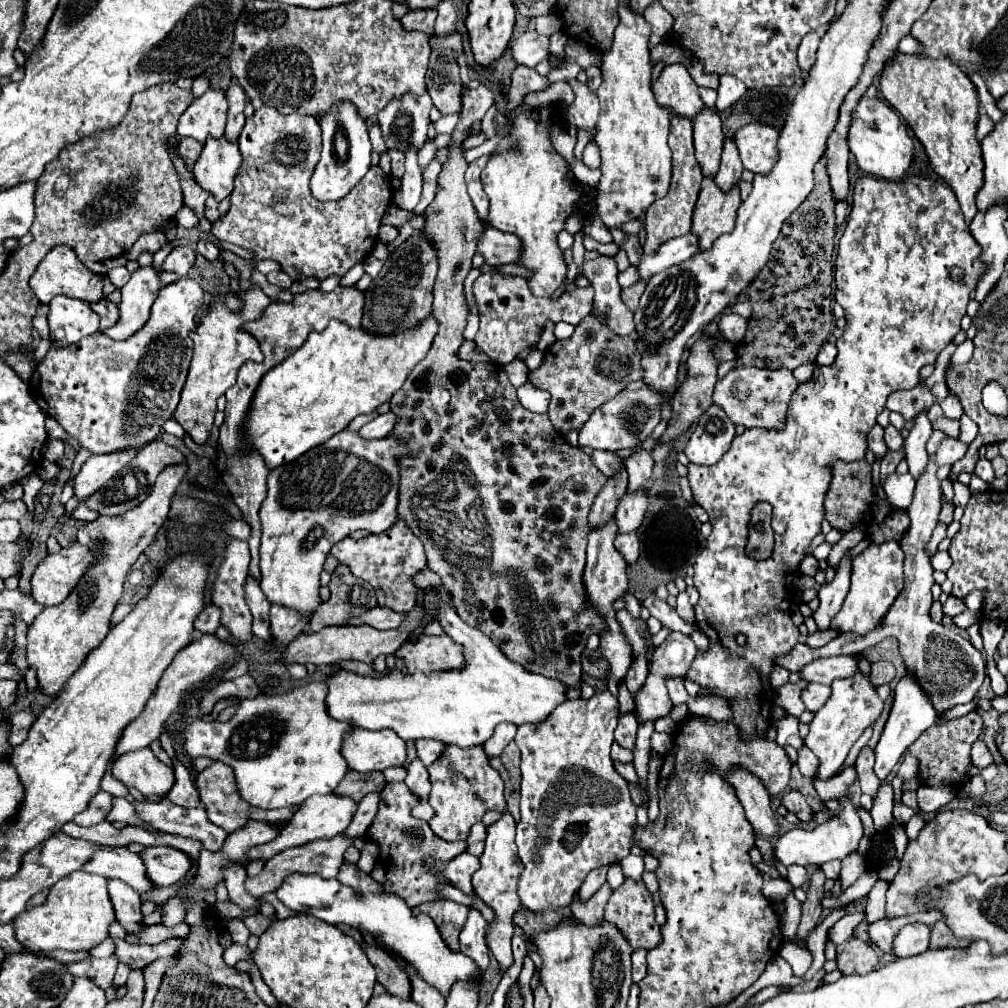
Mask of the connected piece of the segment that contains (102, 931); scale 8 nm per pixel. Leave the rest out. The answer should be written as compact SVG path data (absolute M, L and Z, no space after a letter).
M78 870L60 878L52 888L42 906L24 910L14 918L16 938L30 952L50 952L50 950L92 950L102 940L108 938L108 928L116 922L114 906L106 888L106 878Z

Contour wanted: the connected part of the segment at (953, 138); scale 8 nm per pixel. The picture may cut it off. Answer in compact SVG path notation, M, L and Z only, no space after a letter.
M894 54L890 64L880 74L882 98L886 98L910 124L918 140L924 144L930 164L954 190L964 220L970 224L978 208L974 202L976 192L982 188L984 162L980 142L976 140L978 122L978 94L966 72L962 72L950 58L924 58L914 54Z

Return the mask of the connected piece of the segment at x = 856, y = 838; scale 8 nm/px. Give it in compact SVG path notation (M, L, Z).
M846 798L846 802L842 804L840 814L836 814L834 818L818 824L814 830L796 828L796 830L790 830L790 832L782 834L776 842L776 846L774 846L774 856L784 866L790 866L790 864L800 864L800 866L816 864L816 866L822 866L824 862L844 860L848 854L858 852L860 838L864 838L862 822L856 814L856 810L850 804L850 798Z

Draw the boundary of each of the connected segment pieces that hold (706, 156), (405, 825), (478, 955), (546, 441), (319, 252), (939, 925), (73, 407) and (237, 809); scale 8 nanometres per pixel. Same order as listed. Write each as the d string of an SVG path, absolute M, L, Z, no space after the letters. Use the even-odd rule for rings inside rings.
M704 108L694 118L694 148L704 176L714 176L718 172L722 142L724 142L724 132L718 112Z
M404 782L400 784L386 784L382 790L382 802L380 802L380 810L374 818L374 822L368 828L368 838L378 842L380 846L380 856L376 862L376 868L372 870L372 878L376 882L380 882L384 886L384 890L390 890L394 894L402 894L402 898L406 898L406 904L410 904L412 908L422 904L422 902L430 902L440 896L440 884L442 878L430 874L422 860L432 856L438 860L450 860L458 854L462 854L466 850L466 842L446 842L440 840L426 822L416 820L410 810L420 802L420 798L406 788Z
M470 908L468 920L460 932L460 952L474 958L482 970L488 968L488 944L486 944L486 926L488 922L480 914L480 910Z
M478 86L476 90L462 94L462 98L462 120L454 130L450 158L442 166L436 198L424 212L424 232L434 240L440 260L432 308L434 316L440 320L440 330L428 356L410 372L402 390L390 400L390 410L398 416L390 436L398 438L410 454L398 460L398 518L422 540L428 568L442 578L444 588L450 590L448 594L454 608L466 624L482 630L508 658L514 658L514 662L520 662L528 670L558 678L566 682L566 686L576 686L582 678L580 660L588 638L608 630L606 620L596 606L590 604L584 586L586 536L590 530L588 514L606 476L582 448L570 446L566 438L552 428L546 414L534 414L522 408L516 388L508 382L502 366L492 362L474 364L458 356L462 332L470 314L464 280L472 268L478 234L484 230L466 192L464 172L468 162L462 156L460 144L466 138L468 128L482 120L486 110L494 104L494 90L490 86ZM436 388L450 392L446 404L434 402L432 392Z
M262 106L254 112L252 118L246 120L246 126L238 138L240 152L242 152L242 166L238 170L234 190L232 190L232 206L230 210L212 224L212 234L218 240L226 240L236 244L244 250L254 254L256 262L262 260L276 260L280 262L282 270L290 276L298 276L294 280L316 276L324 280L332 274L346 274L356 262L370 256L374 250L378 228L382 224L382 216L392 200L392 184L390 178L376 166L358 182L358 186L338 202L320 202L310 192L310 178L314 166L320 160L322 150L322 136L320 124L316 118L300 116L300 114L280 114L270 106ZM278 188L286 188L288 196L284 200L274 200L274 192Z
M938 920L932 926L930 932L930 950L942 950L942 948L966 948L970 942L966 940L956 940L950 930L946 930L946 924L942 920Z
M186 276L160 290L152 304L150 320L126 342L114 342L112 338L106 338L106 334L96 332L70 346L52 344L30 378L30 390L36 394L38 406L48 416L56 418L68 436L78 440L82 448L88 448L94 454L106 454L130 446L142 448L146 442L156 438L156 434L162 430L162 424L178 406L194 352L190 332L194 332L198 326L198 312L202 304L204 292L200 284Z
M212 762L204 772L200 772L196 786L200 790L200 800L216 826L234 832L250 820L252 806L240 796L234 770L224 762Z

